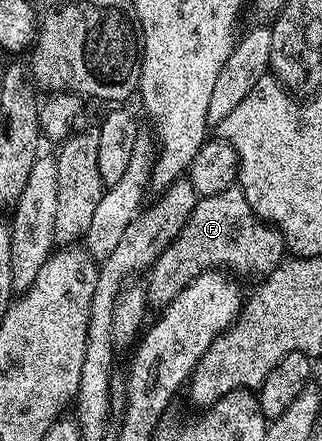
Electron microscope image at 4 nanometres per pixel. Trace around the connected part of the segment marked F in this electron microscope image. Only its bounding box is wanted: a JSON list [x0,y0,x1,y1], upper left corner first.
[145,187,284,307]

